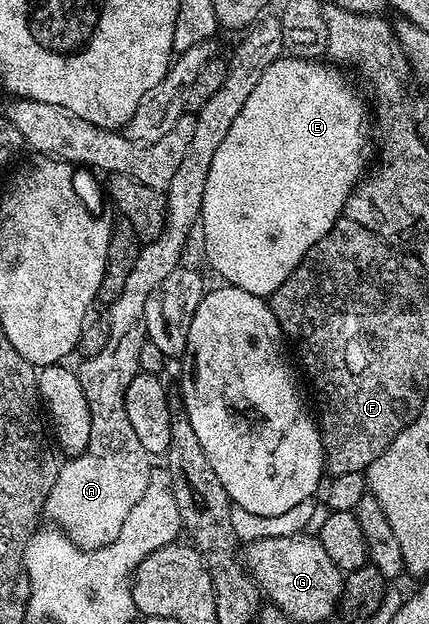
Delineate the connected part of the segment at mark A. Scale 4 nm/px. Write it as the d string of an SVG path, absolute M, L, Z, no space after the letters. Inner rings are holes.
M263 17L258 20L242 36L243 40L239 43L239 48L232 53L231 59L226 60L227 72L225 73L225 82L221 89L209 97L194 112L195 124L193 125L193 138L189 141L189 150L185 152L185 157L181 161L181 166L177 168L177 173L173 173L173 181L169 181L166 189L167 196L167 220L161 229L161 233L156 239L144 242L137 253L137 261L133 265L133 270L129 273L129 278L121 289L121 293L113 300L110 300L106 308L107 320L109 321L109 341L105 341L105 349L101 353L86 356L82 360L83 364L77 367L77 374L81 381L81 389L85 389L85 401L89 401L89 413L91 414L91 428L89 429L89 445L80 455L68 458L62 464L57 473L57 481L49 493L49 497L43 506L43 515L51 518L56 528L62 531L64 535L69 536L78 547L85 551L96 551L98 547L104 547L112 543L121 533L121 525L125 525L125 517L133 513L133 505L145 497L145 489L151 480L153 470L153 456L147 452L145 445L141 445L141 440L133 430L133 425L129 422L129 413L125 413L125 389L129 389L129 381L140 374L139 362L141 361L141 345L148 342L147 330L145 329L145 301L149 301L149 293L169 277L184 262L183 250L187 247L187 238L191 235L191 230L196 230L203 213L203 202L205 201L205 181L209 181L209 165L213 165L213 157L217 154L217 148L221 146L221 140L225 138L225 133L229 133L229 125L233 125L237 113L245 106L245 100L249 98L249 93L253 93L257 81L261 81L261 73L273 65L284 54L283 46L283 24L278 18L267 19Z

